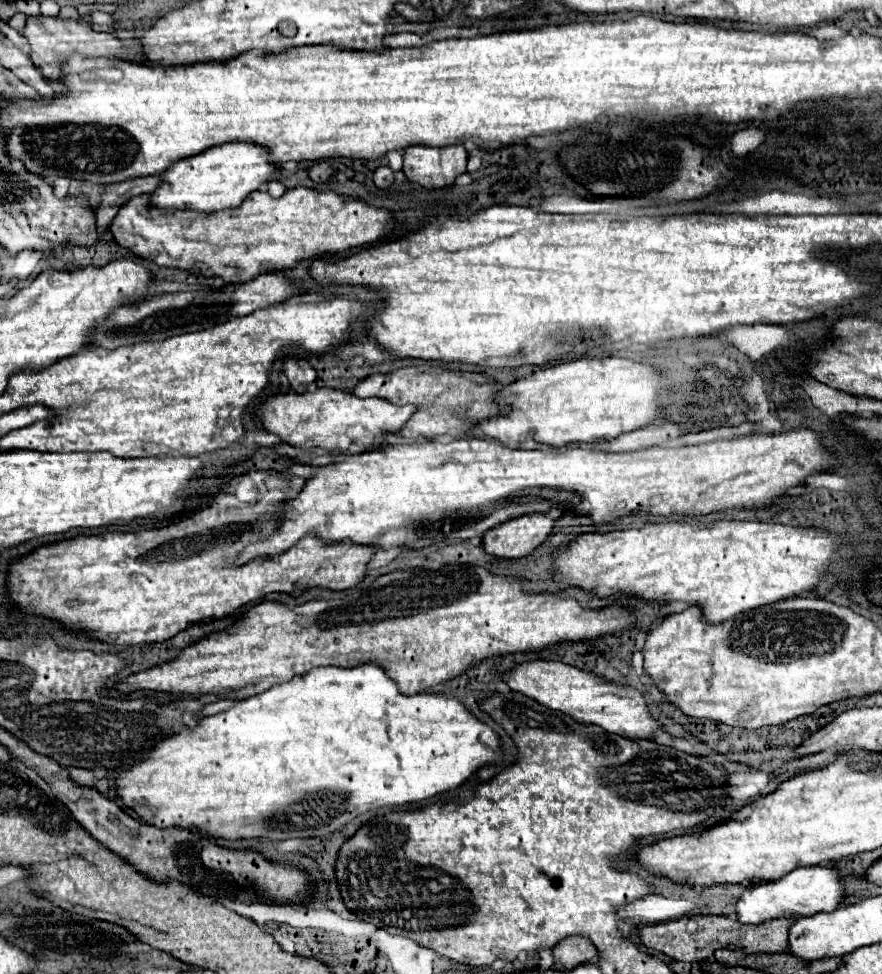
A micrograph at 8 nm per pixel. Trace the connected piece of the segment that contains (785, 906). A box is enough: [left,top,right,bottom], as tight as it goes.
[736,866,844,924]

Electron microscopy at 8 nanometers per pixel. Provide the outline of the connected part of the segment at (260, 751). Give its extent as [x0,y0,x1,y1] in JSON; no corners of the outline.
[116,664,502,842]

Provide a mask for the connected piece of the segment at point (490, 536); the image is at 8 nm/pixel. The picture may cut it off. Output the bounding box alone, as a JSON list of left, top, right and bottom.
[484,514,554,558]

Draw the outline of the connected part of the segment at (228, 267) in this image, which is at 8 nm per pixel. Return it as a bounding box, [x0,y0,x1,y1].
[110,188,394,284]

